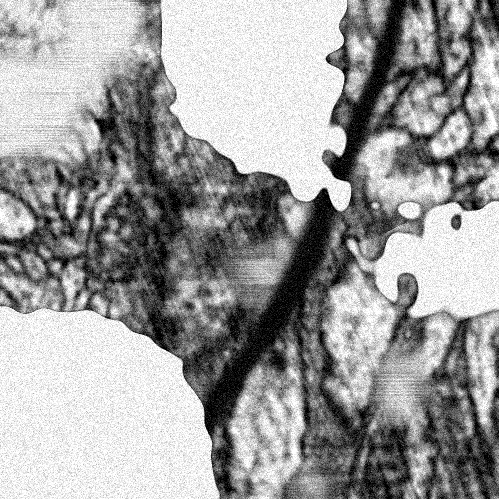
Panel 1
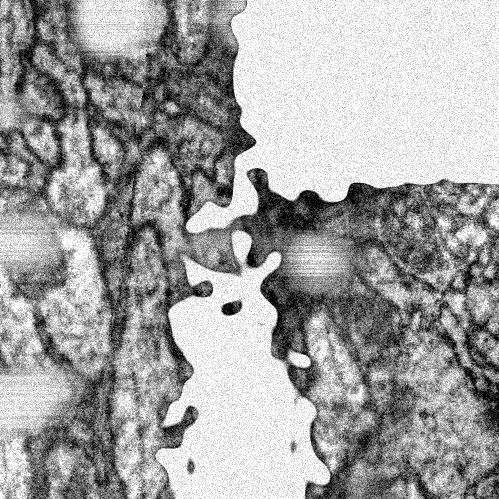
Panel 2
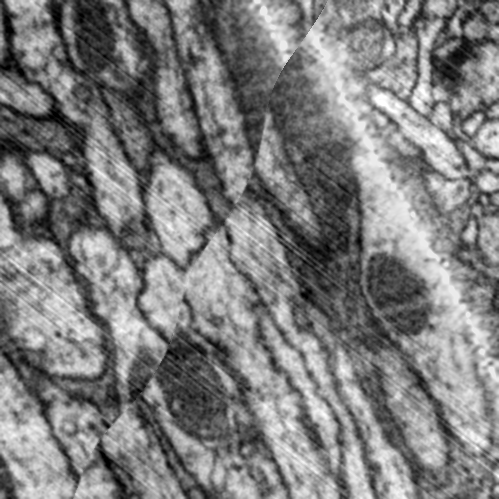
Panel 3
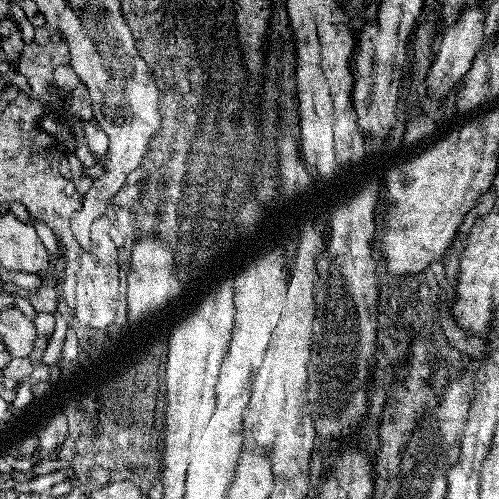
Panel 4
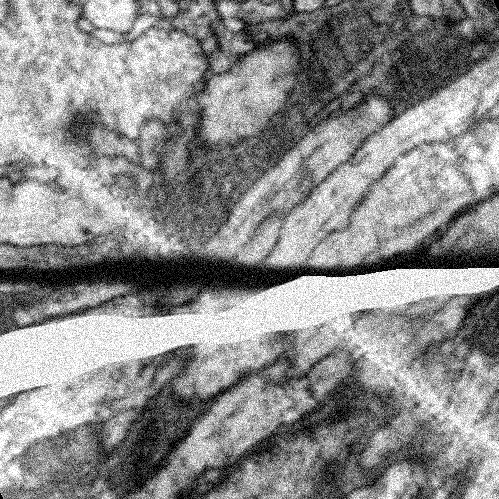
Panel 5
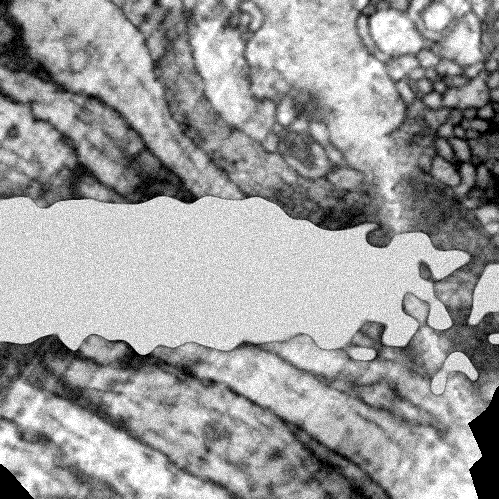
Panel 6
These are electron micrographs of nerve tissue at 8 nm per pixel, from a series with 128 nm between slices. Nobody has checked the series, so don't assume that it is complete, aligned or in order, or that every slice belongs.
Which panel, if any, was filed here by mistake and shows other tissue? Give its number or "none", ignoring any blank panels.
none

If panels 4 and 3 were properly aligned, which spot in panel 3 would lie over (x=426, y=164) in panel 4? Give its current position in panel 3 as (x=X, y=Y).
(x=26, y=256)

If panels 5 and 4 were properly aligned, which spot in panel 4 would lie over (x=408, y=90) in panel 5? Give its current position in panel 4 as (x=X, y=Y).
(x=188, y=431)

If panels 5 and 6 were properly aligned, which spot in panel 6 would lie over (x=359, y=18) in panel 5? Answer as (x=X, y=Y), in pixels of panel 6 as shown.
(x=486, y=255)

